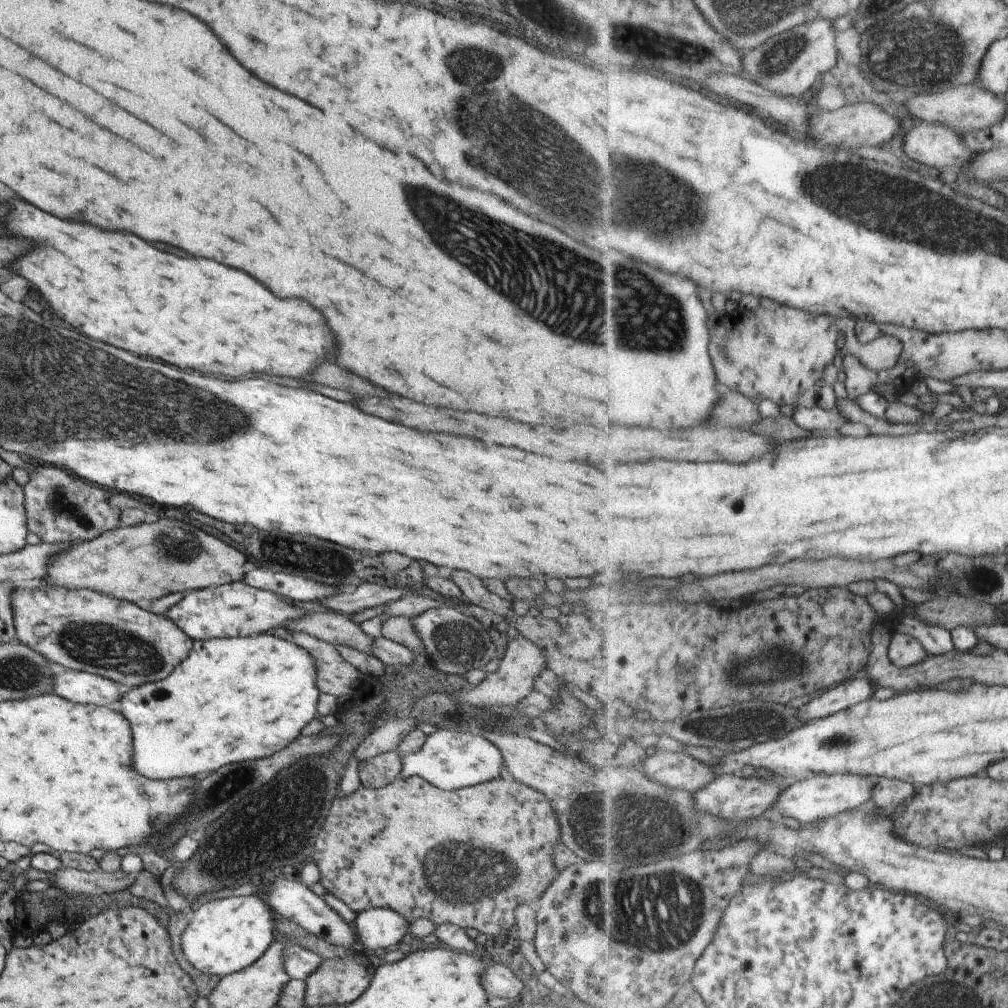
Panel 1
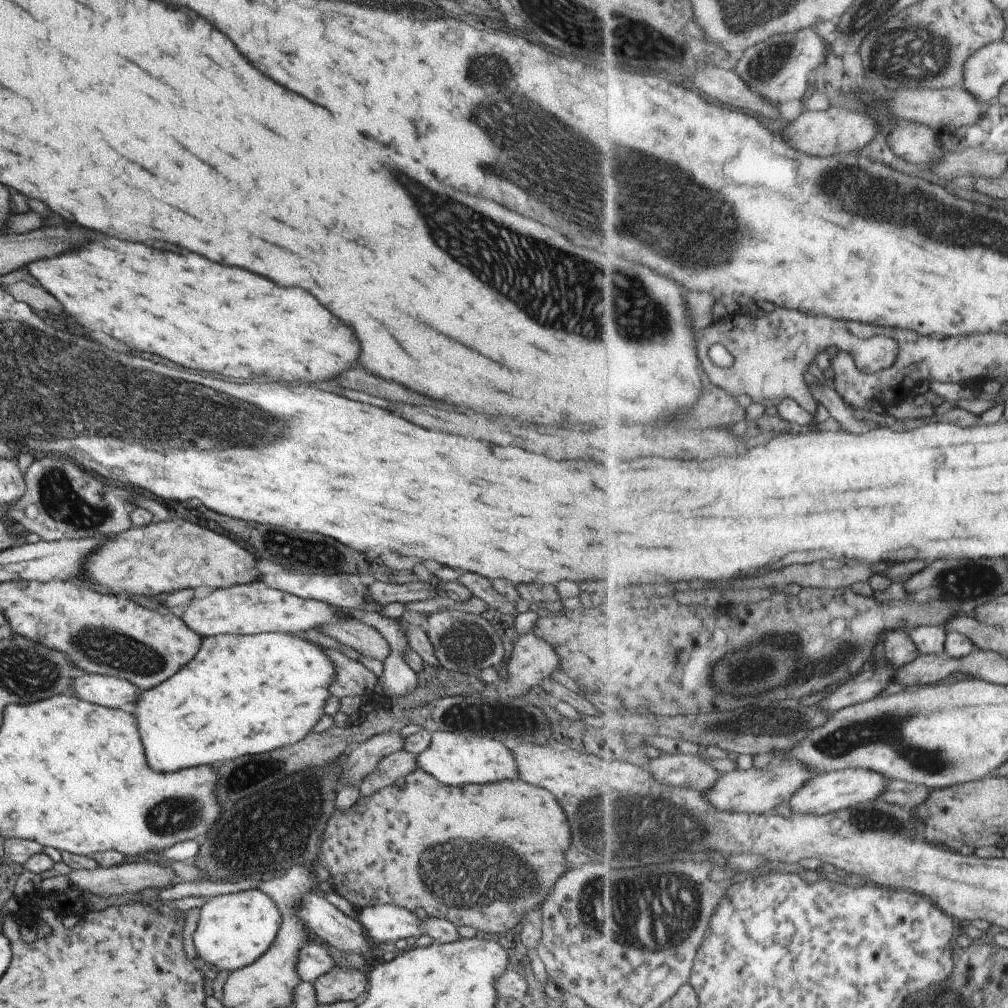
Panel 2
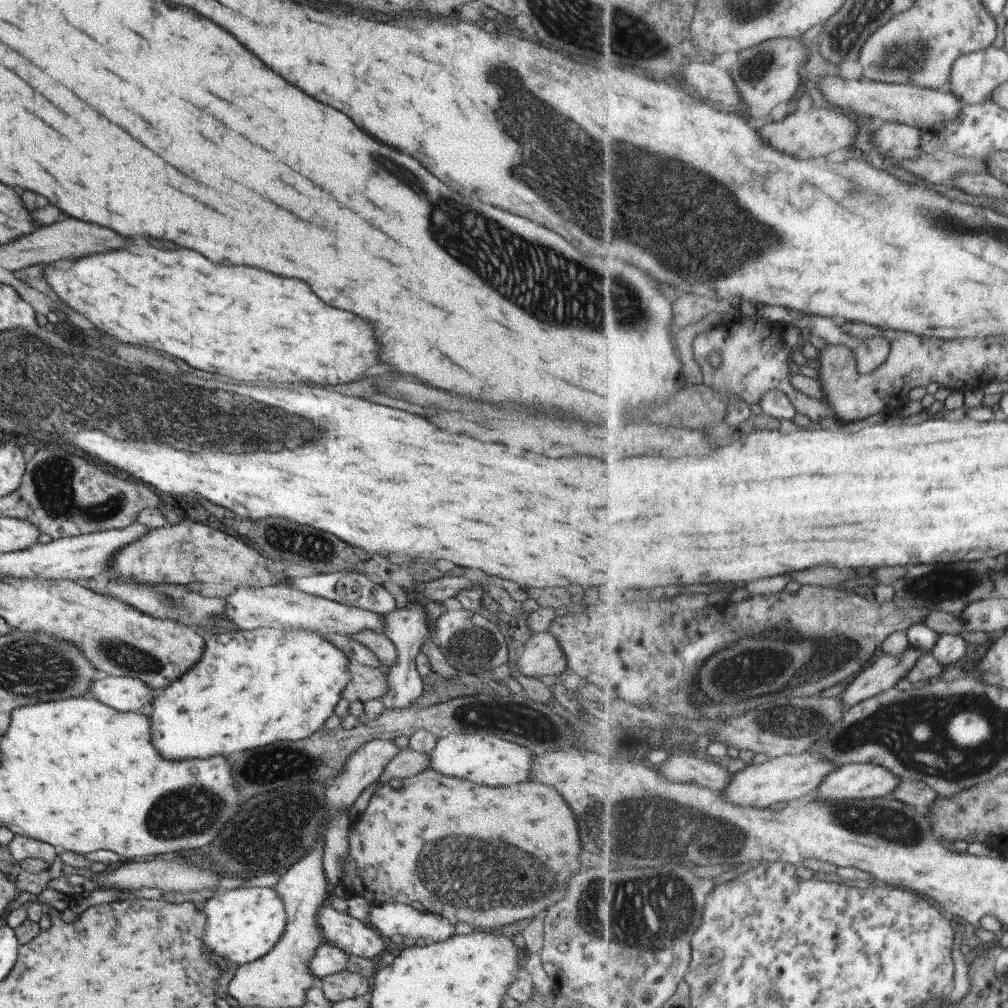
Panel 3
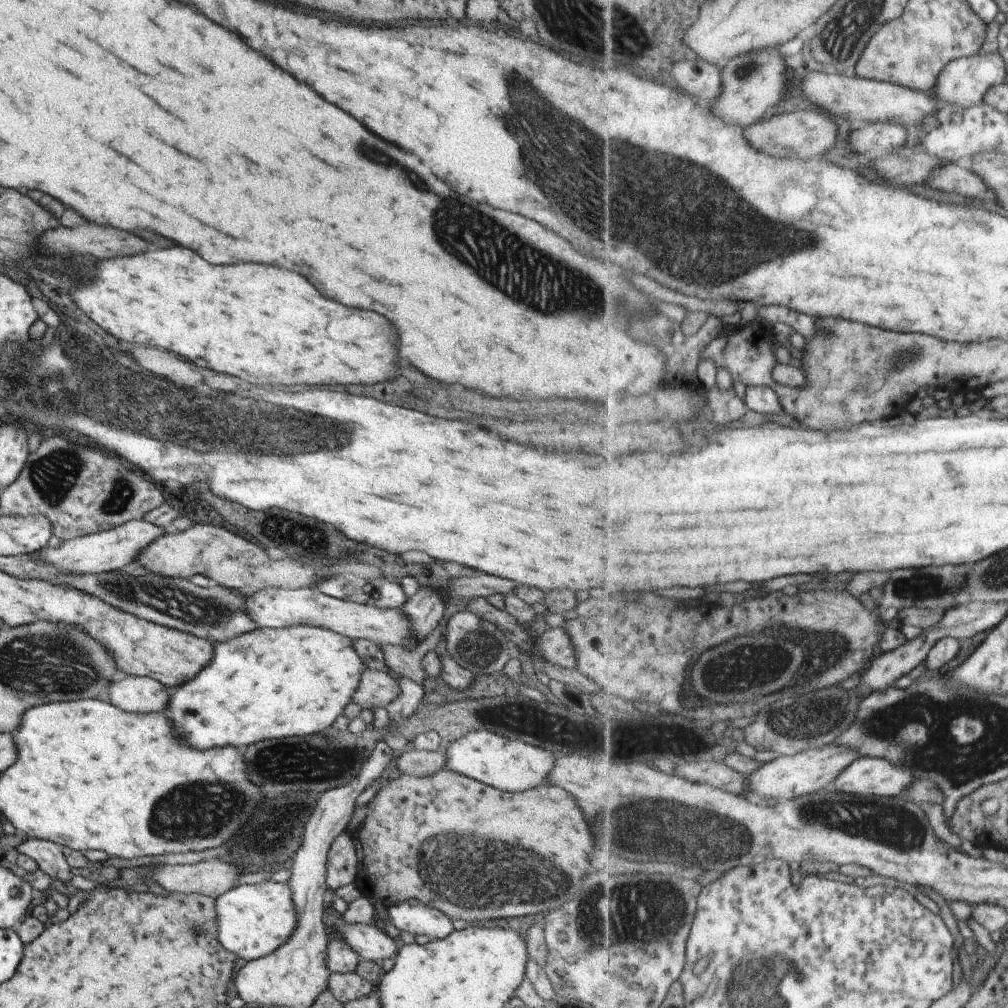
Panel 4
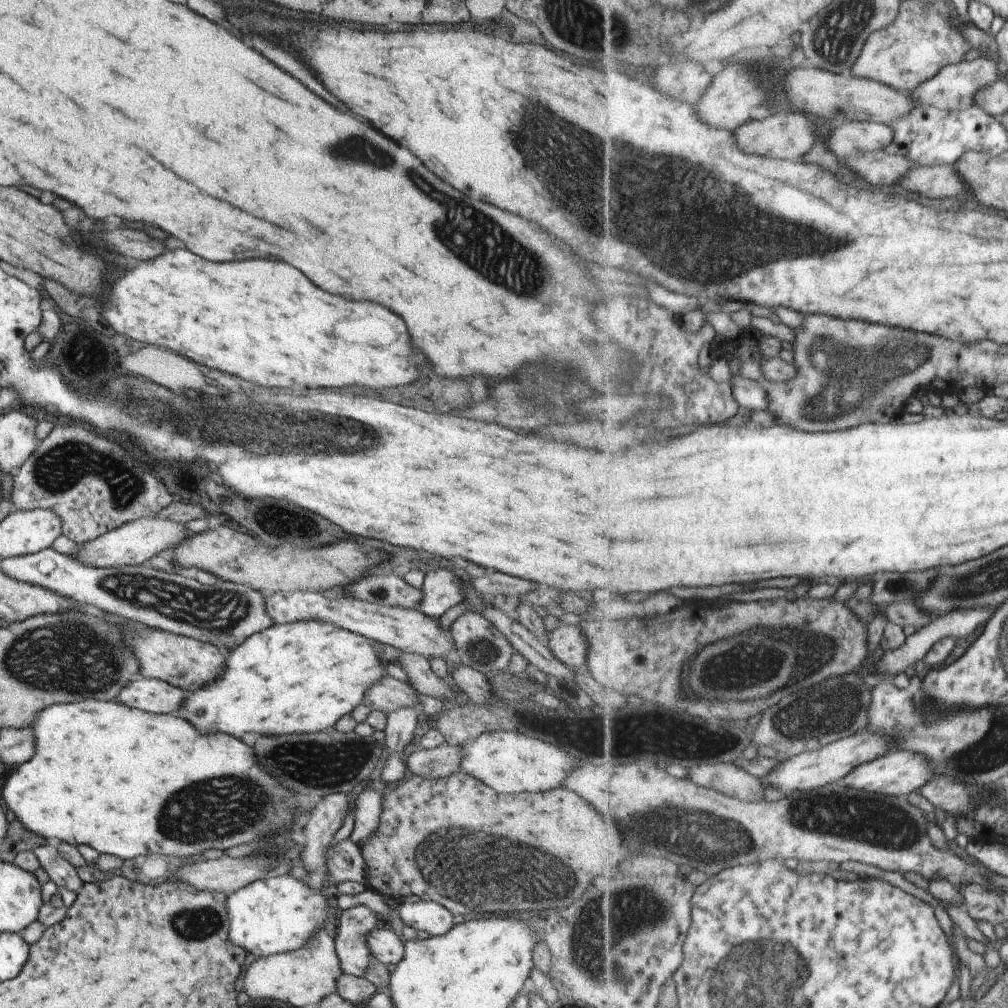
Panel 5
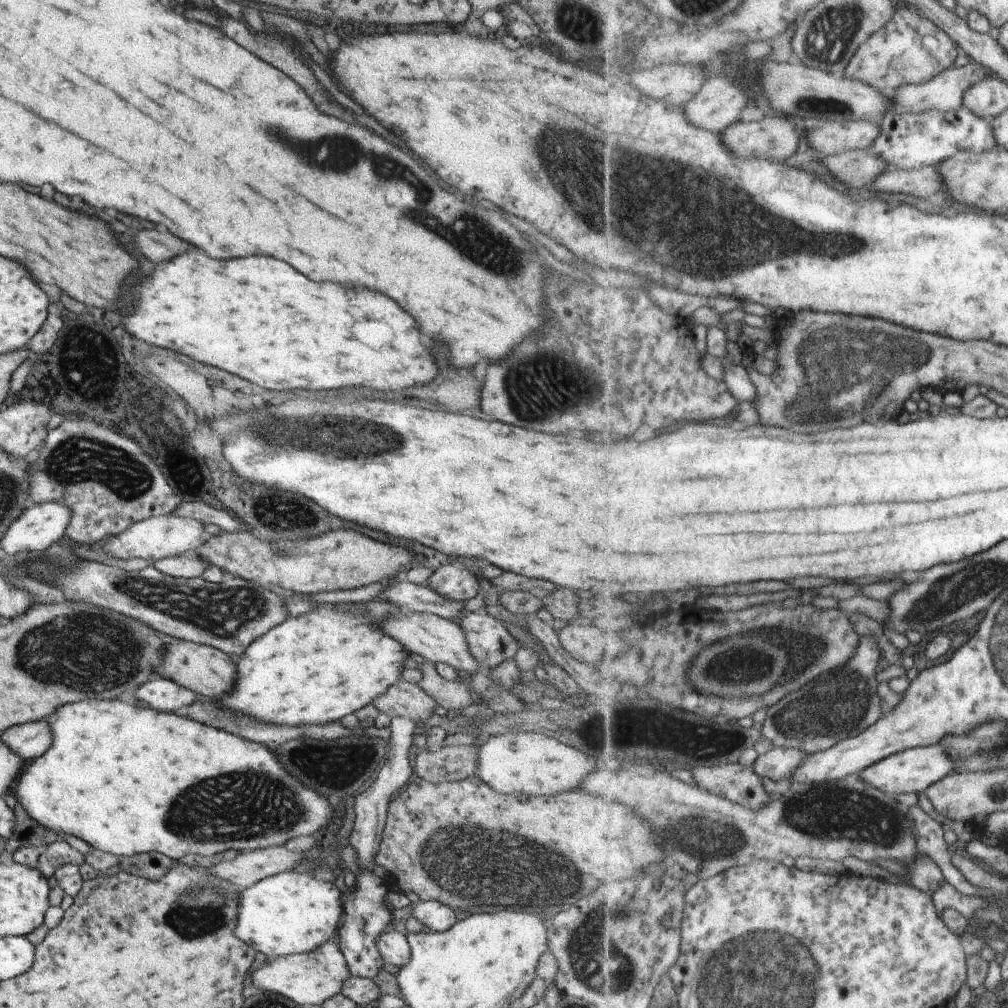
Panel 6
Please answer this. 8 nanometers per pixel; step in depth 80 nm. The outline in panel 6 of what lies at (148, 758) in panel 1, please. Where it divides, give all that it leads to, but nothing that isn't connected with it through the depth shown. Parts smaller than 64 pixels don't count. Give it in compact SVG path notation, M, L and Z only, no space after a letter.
M369 600L369 602L365 603L359 603L359 604L326 604L326 603L320 603L317 608L313 608L311 612L307 612L307 614L303 614L303 616L295 616L295 618L287 618L286 620L283 620L281 624L276 625L274 628L271 628L268 632L265 632L265 634L261 634L259 638L255 638L249 646L247 646L247 650L245 650L245 654L243 656L237 656L234 658L235 661L235 684L233 684L233 688L231 688L231 692L225 692L223 696L219 696L219 698L211 698L211 704L215 702L215 706L223 712L223 714L227 714L229 712L229 716L231 716L231 712L237 716L249 716L249 718L255 718L255 720L265 720L265 722L273 722L273 724L287 724L287 726L323 726L323 724L329 724L329 722L333 721L339 721L341 717L349 714L349 713L355 713L359 708L362 708L363 706L366 706L368 703L371 703L371 700L373 698L377 698L377 696L381 696L393 682L397 682L397 680L400 680L401 671L404 668L404 664L407 666L407 659L411 656L412 658L416 658L413 655L407 654L407 650L397 642L397 640L391 640L391 636L385 636L383 632L381 632L381 628L379 628L379 622L383 622L385 618L389 618L391 614L389 614L389 610L393 610L394 606L391 606L391 602L387 602L387 600Z

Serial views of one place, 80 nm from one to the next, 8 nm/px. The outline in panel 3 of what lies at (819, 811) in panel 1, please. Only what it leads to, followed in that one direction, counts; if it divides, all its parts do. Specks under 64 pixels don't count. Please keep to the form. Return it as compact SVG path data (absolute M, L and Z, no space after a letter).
M851 763L833 771L821 784L815 799L844 801L889 797L902 778L883 765Z

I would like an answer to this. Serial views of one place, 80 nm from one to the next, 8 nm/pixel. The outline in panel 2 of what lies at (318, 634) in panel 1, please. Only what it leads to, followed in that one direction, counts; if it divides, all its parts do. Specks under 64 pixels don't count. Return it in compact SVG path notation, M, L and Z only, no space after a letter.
M336 621L315 629L356 650L361 656L383 662L389 654L387 641L370 625L357 621Z

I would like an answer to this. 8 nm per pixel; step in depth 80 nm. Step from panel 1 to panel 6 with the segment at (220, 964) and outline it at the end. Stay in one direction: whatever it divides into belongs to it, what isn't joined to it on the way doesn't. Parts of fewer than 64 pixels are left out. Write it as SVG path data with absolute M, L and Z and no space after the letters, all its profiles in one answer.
M303 872L278 873L241 891L235 908L233 934L267 960L301 954L334 940L342 922L343 890Z

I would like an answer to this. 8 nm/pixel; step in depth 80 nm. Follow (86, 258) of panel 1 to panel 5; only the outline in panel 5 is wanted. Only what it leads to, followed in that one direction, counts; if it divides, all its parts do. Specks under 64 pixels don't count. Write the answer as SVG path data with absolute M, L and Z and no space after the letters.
M183 248L177 250L169 250L165 254L161 254L155 260L147 260L137 264L133 270L127 270L121 278L117 278L111 286L109 292L111 300L105 304L103 316L107 318L109 326L117 332L117 334L125 334L135 342L143 342L143 344L155 344L155 346L163 346L169 348L181 356L191 358L197 364L205 364L209 368L239 376L243 380L249 380L253 384L259 386L279 386L279 388L291 388L291 386L305 386L305 388L343 388L343 386L367 386L367 388L395 388L395 386L405 386L413 380L419 378L419 372L415 370L415 366L411 364L411 358L415 356L413 348L411 348L411 340L407 336L407 328L403 324L403 320L399 320L399 316L391 314L391 310L383 308L381 304L375 302L367 302L367 300L351 300L347 302L341 296L331 296L329 292L323 292L321 288L317 288L315 284L311 284L299 270L291 268L289 264L277 262L277 260L263 260L263 258L253 258L253 260L239 260L239 262L225 262L225 264L213 264L207 262Z

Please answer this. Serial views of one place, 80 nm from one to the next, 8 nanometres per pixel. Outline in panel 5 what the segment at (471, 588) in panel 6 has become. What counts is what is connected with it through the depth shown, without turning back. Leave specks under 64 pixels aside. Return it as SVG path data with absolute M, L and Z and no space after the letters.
M447 568L426 572L420 589L422 599L416 609L436 619L451 606L462 602L465 594L459 578Z

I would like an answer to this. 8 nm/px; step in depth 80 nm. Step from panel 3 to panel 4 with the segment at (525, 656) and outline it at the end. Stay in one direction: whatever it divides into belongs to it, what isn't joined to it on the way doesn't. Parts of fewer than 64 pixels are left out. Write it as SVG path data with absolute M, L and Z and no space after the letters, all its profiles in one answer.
M562 627L547 629L536 641L535 651L546 661L555 663L568 670L575 667L575 653L567 632Z

